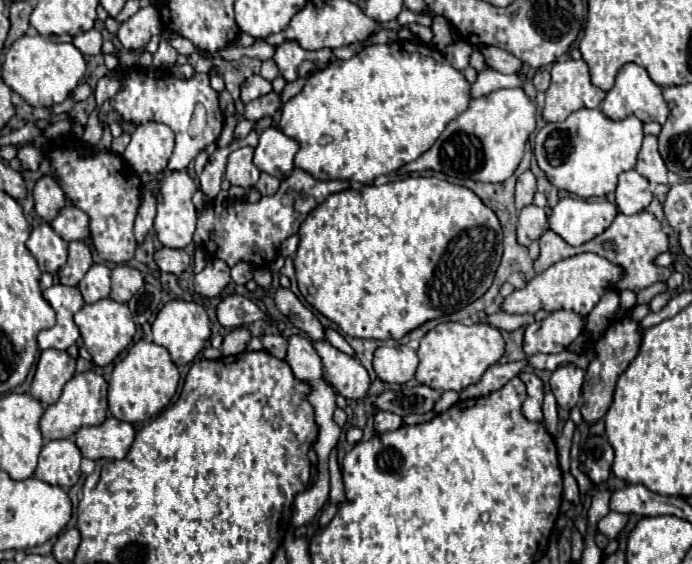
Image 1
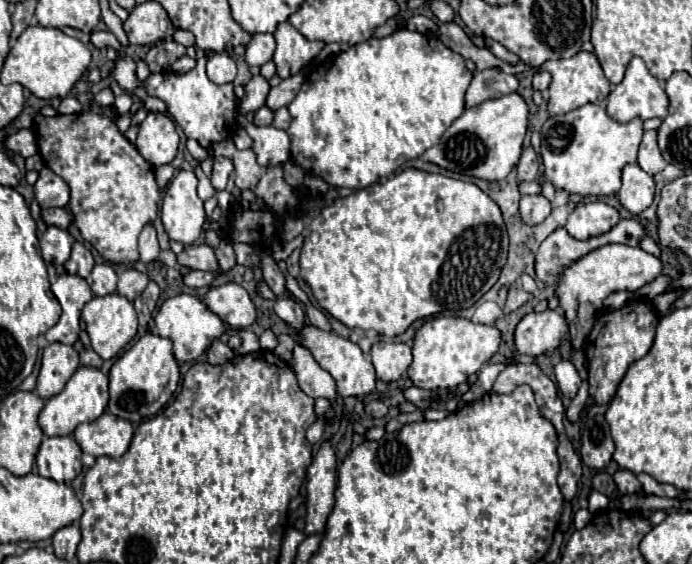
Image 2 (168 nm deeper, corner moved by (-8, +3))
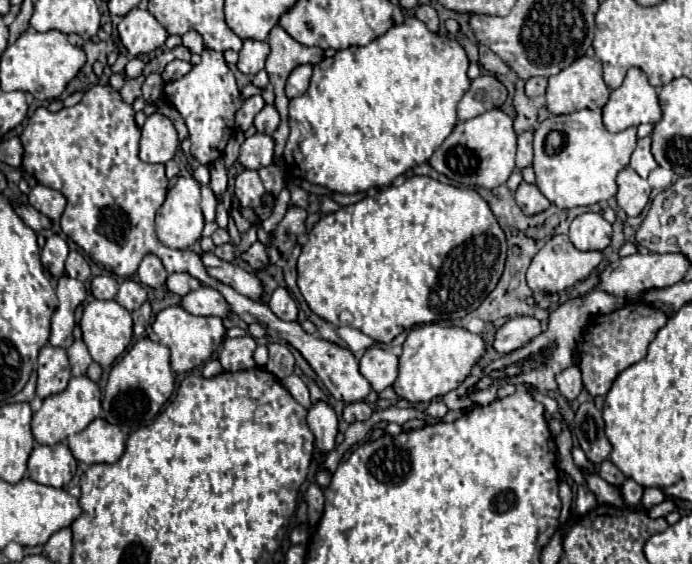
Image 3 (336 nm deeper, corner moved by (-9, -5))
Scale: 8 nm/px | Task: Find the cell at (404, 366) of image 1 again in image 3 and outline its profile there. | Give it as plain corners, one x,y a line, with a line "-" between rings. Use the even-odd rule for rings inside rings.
372,346
360,358
360,372
376,392
382,392
398,378
398,356
384,348

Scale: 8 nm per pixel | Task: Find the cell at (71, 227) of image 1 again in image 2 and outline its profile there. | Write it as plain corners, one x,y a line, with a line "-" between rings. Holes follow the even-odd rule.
47,208
47,210
41,210
41,218
43,218
45,224
57,226
57,228
67,228
73,222
73,216
69,214
67,208

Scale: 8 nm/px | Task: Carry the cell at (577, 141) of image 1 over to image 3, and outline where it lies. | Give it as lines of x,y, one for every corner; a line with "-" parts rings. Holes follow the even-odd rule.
578,110
566,116
550,116
542,124
538,124
534,132
534,172
538,180
540,192
558,208
574,208
574,206
590,206
596,202
606,202
614,198
618,192
616,176
630,164
630,156
636,148
636,128
628,128
624,132
612,134
602,124
600,110
-
550,134
558,134
556,142
550,142

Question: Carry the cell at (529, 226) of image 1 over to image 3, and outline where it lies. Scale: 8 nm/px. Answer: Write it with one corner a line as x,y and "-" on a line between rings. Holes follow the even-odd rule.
522,182
520,188
516,190
516,202
520,206
520,210
526,214
526,216
534,216
538,212
544,212
546,208
550,208
552,204
544,198
544,194
538,190
538,186
532,186
532,184
526,184

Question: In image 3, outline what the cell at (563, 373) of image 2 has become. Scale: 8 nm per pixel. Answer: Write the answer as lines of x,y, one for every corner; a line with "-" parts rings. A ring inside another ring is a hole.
568,366
566,370
562,370
558,376
556,376
556,382
558,382
558,390
560,394
566,398
566,400
574,400
580,390
582,390
582,378
580,378
580,370
576,366

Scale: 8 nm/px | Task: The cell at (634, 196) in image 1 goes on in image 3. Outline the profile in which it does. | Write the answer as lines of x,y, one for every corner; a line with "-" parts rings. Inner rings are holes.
624,168
618,178
618,194
616,194
616,200
618,200
618,206
628,214
628,216
638,216
646,204
650,202
650,184
640,178
632,168

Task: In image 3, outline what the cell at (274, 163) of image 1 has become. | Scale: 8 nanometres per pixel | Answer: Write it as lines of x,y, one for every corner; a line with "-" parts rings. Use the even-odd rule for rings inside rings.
254,134
250,138
246,138
246,142
240,148
240,158
244,168
250,170
260,170
268,164
272,164
274,160
274,140
272,136
266,134

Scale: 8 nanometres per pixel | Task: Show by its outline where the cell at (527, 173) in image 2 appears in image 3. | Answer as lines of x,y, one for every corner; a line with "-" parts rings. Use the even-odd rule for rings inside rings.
524,132
518,136
518,154
516,154
516,166
518,170
524,170
532,166
534,150
532,150
532,132

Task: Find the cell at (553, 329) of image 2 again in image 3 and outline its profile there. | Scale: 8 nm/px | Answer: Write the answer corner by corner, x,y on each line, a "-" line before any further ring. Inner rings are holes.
518,316
508,320
498,332
496,332
496,342
494,348
498,354
510,354
518,348
522,348
522,344
528,344
530,340
534,340
534,336
542,334
542,324
538,318
534,316

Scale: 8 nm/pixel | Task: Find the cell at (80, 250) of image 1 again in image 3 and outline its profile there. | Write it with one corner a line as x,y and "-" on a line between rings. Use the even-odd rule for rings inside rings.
72,250
70,256
68,256
68,260
66,260
66,274
70,278
82,280
82,282
86,282
90,278
90,266
88,266
88,262
84,260
84,256
78,250

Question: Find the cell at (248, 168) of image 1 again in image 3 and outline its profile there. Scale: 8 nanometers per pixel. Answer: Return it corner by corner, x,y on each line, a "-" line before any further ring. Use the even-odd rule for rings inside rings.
244,170
242,174
236,176
236,198
240,200
240,206
244,208
258,208
262,204
262,194
264,194
262,180
256,170

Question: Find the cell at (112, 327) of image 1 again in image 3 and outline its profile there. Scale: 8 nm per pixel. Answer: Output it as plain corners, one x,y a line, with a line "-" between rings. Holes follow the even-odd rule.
90,300
84,304
84,312
80,318
80,328
84,334
84,342
90,350
90,356
100,366
110,366
132,342
132,316
122,308
116,300

